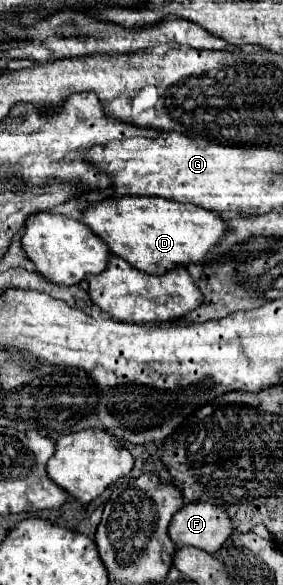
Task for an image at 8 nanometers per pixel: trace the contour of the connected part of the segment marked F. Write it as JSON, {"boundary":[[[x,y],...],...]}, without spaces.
{"boundary":[[[205,502],[185,504],[169,526],[169,536],[177,548],[195,546],[209,550],[209,554],[215,554],[231,532],[233,526],[229,524],[227,512]]]}

